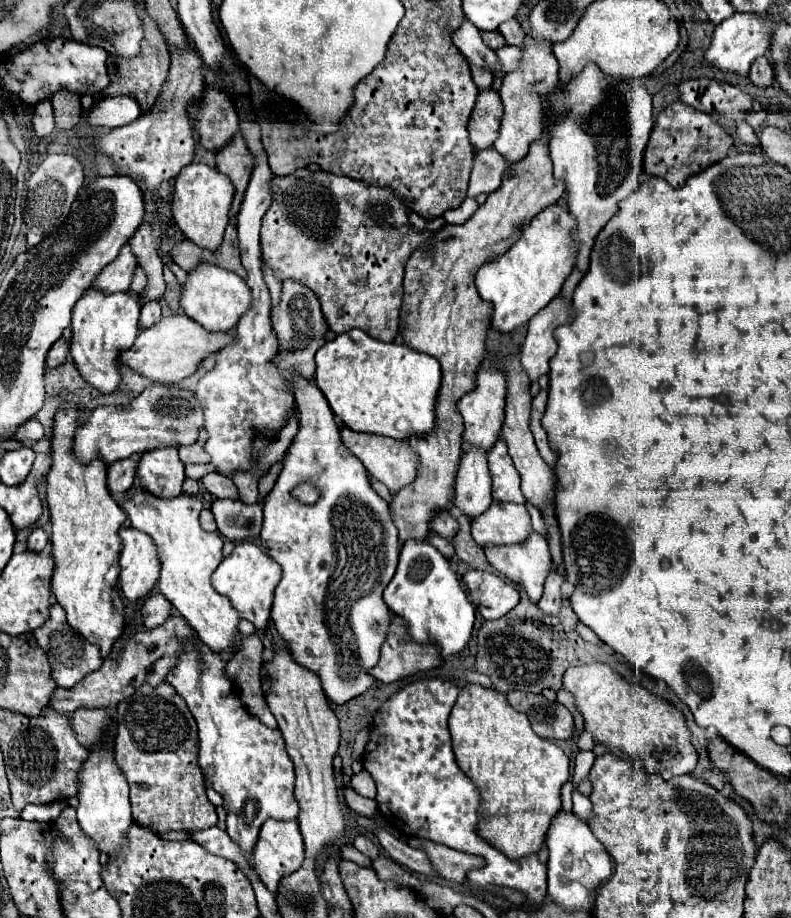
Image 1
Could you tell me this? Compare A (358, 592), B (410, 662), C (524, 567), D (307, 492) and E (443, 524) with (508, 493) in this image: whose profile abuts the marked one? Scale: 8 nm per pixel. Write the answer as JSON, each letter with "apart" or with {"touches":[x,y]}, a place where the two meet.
{"A":"apart","B":"apart","C":"apart","D":"apart","E":"apart"}

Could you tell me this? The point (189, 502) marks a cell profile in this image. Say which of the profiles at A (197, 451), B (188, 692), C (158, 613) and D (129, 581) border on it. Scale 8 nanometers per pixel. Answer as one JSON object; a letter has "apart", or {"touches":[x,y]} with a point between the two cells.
{"A":"apart","B":{"touches":[215,651]},"C":{"touches":[168,600]},"D":{"touches":[154,545]}}

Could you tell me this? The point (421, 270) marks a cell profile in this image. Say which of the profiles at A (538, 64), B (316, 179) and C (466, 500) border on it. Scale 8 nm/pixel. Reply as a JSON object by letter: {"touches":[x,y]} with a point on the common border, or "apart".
{"A":{"touches":[528,148]},"B":{"touches":[403,283]},"C":{"touches":[456,473]}}

